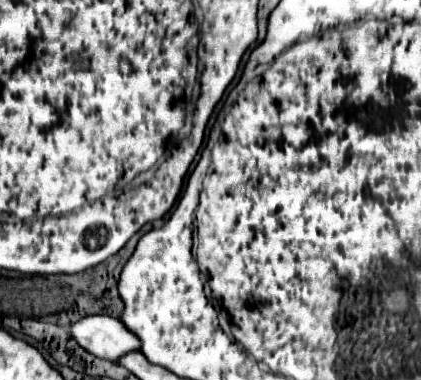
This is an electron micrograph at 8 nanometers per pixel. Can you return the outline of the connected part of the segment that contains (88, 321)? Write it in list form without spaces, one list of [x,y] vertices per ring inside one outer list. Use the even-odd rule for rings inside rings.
[[[87,316],[75,322],[69,332],[87,352],[109,362],[117,362],[121,354],[141,348],[137,336],[121,320],[111,316]]]

